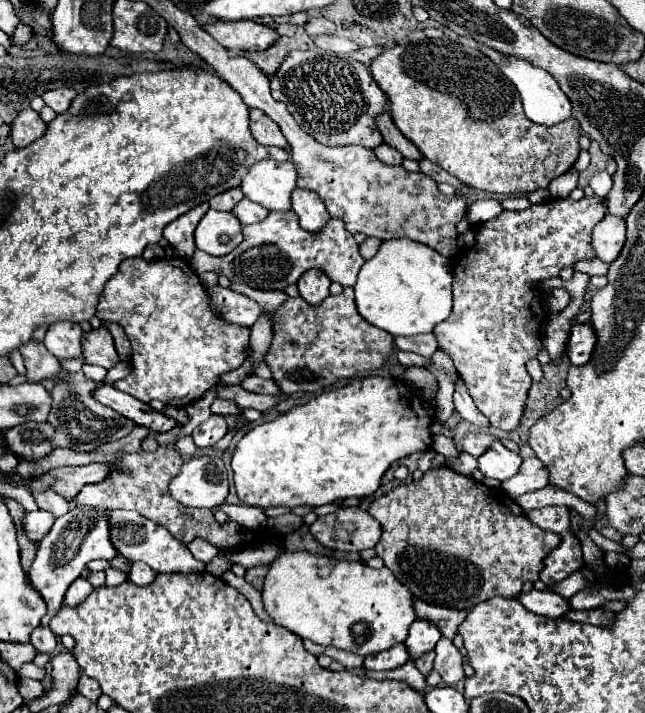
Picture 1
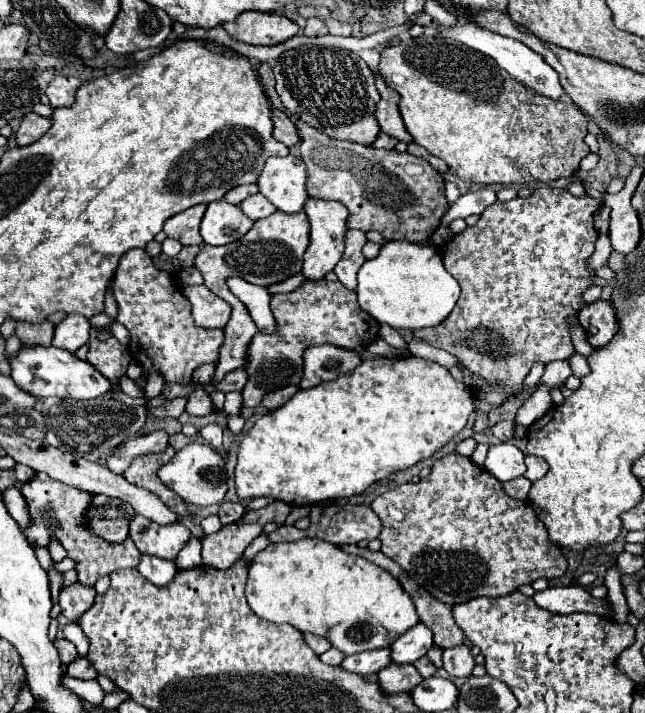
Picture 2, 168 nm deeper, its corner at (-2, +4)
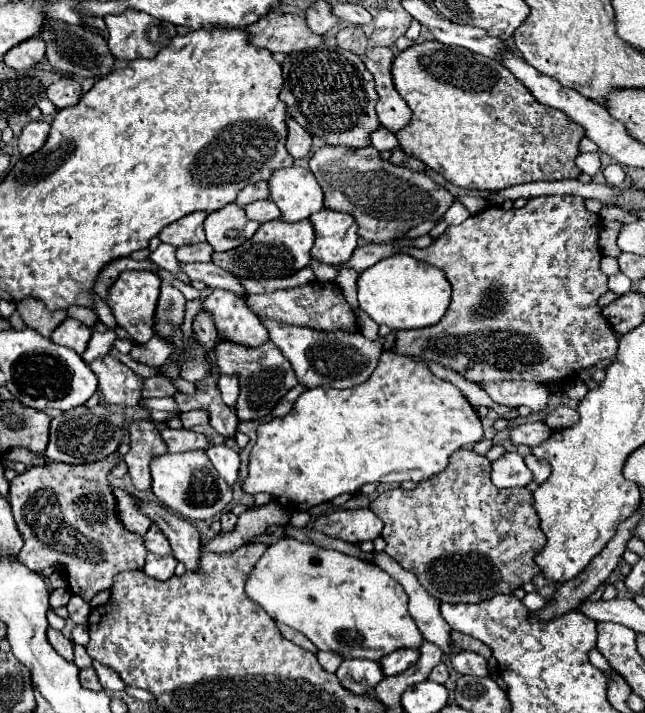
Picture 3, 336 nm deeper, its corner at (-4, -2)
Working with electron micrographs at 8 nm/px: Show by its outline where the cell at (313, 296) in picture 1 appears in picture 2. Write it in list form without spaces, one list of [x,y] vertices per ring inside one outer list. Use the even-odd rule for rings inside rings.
[[[310,198],[306,202],[304,212],[310,218],[310,246],[306,248],[306,254],[304,254],[302,274],[306,276],[306,280],[320,280],[330,270],[334,270],[336,262],[342,258],[344,236],[348,232],[348,226],[346,226],[348,210],[346,210],[344,204],[334,202],[334,200],[316,200],[316,198]]]

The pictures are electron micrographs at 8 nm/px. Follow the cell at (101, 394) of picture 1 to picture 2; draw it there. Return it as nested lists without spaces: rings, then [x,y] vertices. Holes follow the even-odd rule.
[[[22,346],[16,356],[8,356],[10,368],[12,368],[12,380],[18,388],[26,390],[28,394],[34,394],[36,398],[76,398],[76,400],[90,400],[98,398],[104,392],[108,392],[112,386],[110,382],[98,374],[98,370],[86,362],[76,358],[72,352],[56,346]]]

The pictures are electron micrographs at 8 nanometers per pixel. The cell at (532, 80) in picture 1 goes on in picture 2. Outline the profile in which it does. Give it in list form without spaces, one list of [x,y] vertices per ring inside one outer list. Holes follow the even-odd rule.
[[[458,22],[454,26],[442,26],[442,24],[438,24],[438,32],[440,32],[442,38],[448,38],[448,40],[454,40],[454,42],[460,42],[460,44],[466,44],[468,48],[478,50],[478,52],[490,56],[510,76],[514,76],[516,80],[520,80],[522,84],[526,84],[528,88],[532,88],[534,92],[538,92],[542,96],[548,96],[548,98],[558,100],[564,94],[564,88],[560,86],[558,74],[544,62],[544,58],[540,54],[536,54],[534,50],[530,50],[528,46],[524,46],[522,42],[514,40],[514,38],[506,38],[506,36],[496,34],[492,30],[486,30],[486,28],[482,28],[482,26],[474,24],[474,22]]]

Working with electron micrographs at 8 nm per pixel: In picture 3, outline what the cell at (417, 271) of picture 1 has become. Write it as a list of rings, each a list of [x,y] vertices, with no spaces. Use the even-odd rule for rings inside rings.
[[[402,252],[380,260],[358,278],[360,310],[368,312],[376,324],[386,324],[392,330],[414,330],[438,324],[450,306],[450,294],[450,282],[440,268]]]

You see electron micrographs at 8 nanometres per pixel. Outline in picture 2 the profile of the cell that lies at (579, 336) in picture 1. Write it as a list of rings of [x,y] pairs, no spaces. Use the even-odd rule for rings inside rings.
[[[604,300],[586,304],[580,310],[578,320],[582,322],[582,326],[588,334],[588,342],[594,348],[606,346],[612,340],[612,336],[620,330],[620,324],[616,320],[616,310],[614,310],[612,302],[604,302]]]

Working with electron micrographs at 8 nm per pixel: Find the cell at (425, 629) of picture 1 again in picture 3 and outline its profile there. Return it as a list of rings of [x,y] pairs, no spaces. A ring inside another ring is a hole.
[[[400,648],[400,650],[394,650],[392,654],[380,658],[380,664],[382,664],[384,674],[392,676],[392,674],[400,674],[400,672],[408,670],[412,664],[416,664],[418,658],[420,658],[418,648]]]

